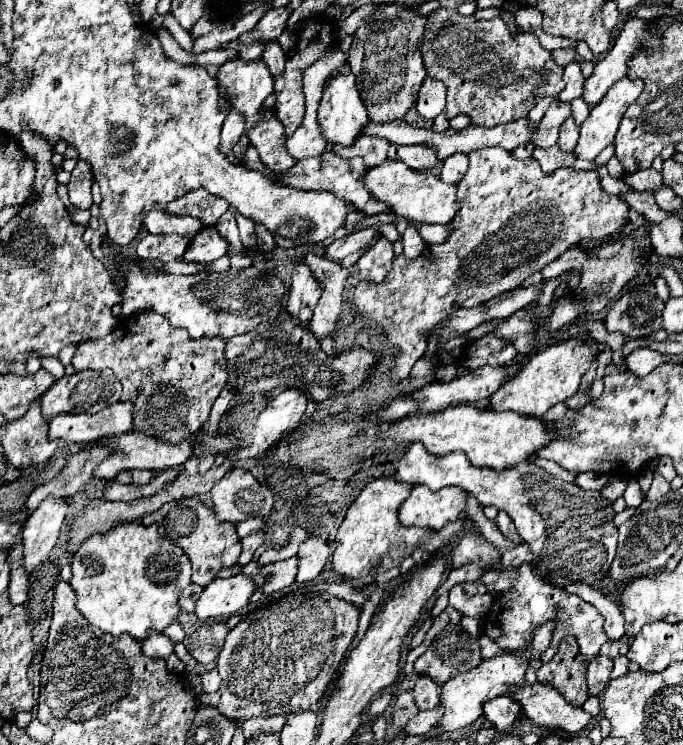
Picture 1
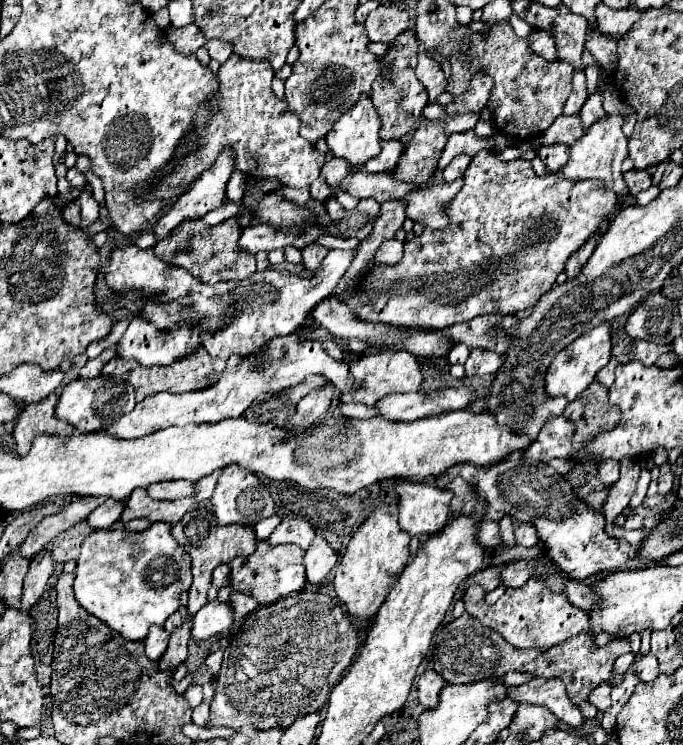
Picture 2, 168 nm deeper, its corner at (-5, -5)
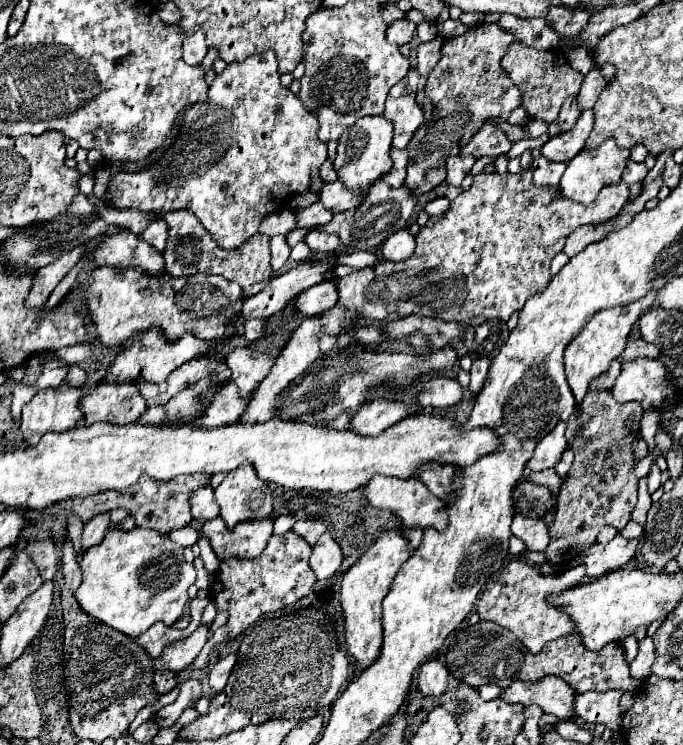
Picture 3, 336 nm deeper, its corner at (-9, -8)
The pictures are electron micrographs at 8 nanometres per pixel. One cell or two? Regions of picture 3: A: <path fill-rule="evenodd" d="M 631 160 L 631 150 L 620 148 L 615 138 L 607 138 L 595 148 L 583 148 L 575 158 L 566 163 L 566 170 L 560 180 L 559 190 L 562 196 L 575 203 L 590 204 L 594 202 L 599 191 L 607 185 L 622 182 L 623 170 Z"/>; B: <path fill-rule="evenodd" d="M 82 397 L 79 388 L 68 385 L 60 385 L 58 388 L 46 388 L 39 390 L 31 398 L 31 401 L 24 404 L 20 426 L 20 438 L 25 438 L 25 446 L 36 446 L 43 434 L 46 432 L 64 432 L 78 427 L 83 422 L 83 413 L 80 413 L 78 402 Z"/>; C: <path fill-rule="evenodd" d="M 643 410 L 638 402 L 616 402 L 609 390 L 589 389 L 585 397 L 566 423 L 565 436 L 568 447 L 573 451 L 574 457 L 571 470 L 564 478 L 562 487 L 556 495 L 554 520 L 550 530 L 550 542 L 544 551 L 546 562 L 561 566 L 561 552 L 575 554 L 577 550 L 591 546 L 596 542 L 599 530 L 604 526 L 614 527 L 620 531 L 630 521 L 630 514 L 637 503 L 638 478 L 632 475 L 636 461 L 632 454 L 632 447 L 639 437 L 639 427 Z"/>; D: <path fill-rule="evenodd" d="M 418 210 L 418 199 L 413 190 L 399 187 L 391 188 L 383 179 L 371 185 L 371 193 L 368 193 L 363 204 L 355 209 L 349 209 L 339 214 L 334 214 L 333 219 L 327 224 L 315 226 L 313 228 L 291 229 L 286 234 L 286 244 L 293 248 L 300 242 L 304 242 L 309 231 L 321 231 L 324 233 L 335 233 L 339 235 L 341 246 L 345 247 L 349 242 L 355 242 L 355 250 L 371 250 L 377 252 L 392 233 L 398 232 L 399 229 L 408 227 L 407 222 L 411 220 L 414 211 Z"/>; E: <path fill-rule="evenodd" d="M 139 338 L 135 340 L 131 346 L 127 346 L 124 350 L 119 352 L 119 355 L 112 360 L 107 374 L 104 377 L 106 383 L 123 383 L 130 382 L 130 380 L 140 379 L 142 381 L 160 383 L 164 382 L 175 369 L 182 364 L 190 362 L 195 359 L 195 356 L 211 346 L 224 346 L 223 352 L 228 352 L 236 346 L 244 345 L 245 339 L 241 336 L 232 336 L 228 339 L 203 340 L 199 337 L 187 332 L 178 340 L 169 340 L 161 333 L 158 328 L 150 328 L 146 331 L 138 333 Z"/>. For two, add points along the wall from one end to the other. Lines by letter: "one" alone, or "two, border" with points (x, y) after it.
A: one
B: one
C: one
D: one
E: one

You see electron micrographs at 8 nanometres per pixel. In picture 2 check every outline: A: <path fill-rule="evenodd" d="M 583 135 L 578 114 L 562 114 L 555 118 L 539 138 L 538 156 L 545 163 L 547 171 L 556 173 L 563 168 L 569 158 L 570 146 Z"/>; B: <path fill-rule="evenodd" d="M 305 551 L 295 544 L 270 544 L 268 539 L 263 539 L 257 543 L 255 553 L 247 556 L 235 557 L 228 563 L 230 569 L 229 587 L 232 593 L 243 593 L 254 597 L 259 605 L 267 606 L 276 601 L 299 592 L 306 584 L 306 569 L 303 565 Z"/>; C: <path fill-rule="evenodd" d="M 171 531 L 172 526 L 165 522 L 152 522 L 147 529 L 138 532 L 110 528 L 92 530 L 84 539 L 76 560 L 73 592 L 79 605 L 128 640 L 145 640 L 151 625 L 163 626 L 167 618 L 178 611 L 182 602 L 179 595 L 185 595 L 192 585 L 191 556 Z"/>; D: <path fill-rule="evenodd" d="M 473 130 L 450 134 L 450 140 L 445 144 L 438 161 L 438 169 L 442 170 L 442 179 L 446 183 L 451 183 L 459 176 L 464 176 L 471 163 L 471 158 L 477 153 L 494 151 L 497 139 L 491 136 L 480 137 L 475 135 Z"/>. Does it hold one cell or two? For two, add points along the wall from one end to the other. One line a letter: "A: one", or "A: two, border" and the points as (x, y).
A: two, border (569, 146), (563, 143), (555, 143), (540, 147)
B: one
C: one
D: two, border (471, 157), (464, 153), (459, 154), (442, 170)

